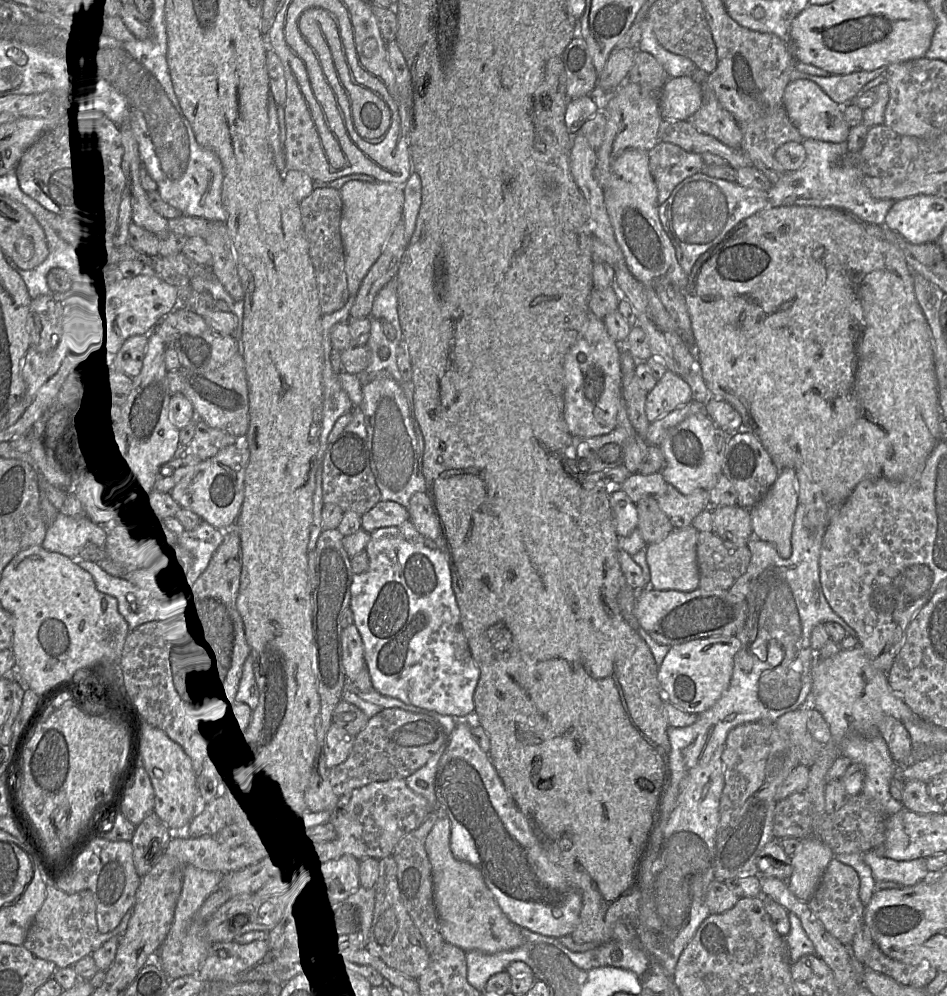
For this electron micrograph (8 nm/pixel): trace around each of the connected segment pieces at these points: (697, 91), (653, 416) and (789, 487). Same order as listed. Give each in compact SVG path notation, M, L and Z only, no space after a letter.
M690 76L669 77L659 94L660 111L664 119L687 120L701 103L701 86Z
M667 370L646 395L645 414L652 423L692 400L690 385L679 375Z
M785 468L779 471L777 480L761 501L750 509L753 536L772 543L784 559L792 554L792 532L798 505L796 472L791 468Z

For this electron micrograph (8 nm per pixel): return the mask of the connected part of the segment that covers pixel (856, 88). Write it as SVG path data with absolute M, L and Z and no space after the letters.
M881 67L872 71L857 71L850 74L832 74L824 77L800 72L794 68L789 77L790 82L799 79L813 81L822 88L831 100L840 106L844 106L855 98L864 85L878 75L883 74L885 68Z

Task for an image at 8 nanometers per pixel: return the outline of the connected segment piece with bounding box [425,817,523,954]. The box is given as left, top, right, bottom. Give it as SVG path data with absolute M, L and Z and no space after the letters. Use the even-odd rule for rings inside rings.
M448 817L438 819L426 838L425 850L432 867L434 902L444 940L465 952L477 950L495 954L518 948L523 943L521 928L503 913L479 869L457 860L450 847L451 824Z

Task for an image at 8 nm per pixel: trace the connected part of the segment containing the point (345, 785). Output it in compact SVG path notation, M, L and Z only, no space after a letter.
M398 708L384 709L372 716L366 727L355 737L348 758L328 771L332 791L340 798L374 782L406 779L442 749L447 738L442 725L430 716Z

